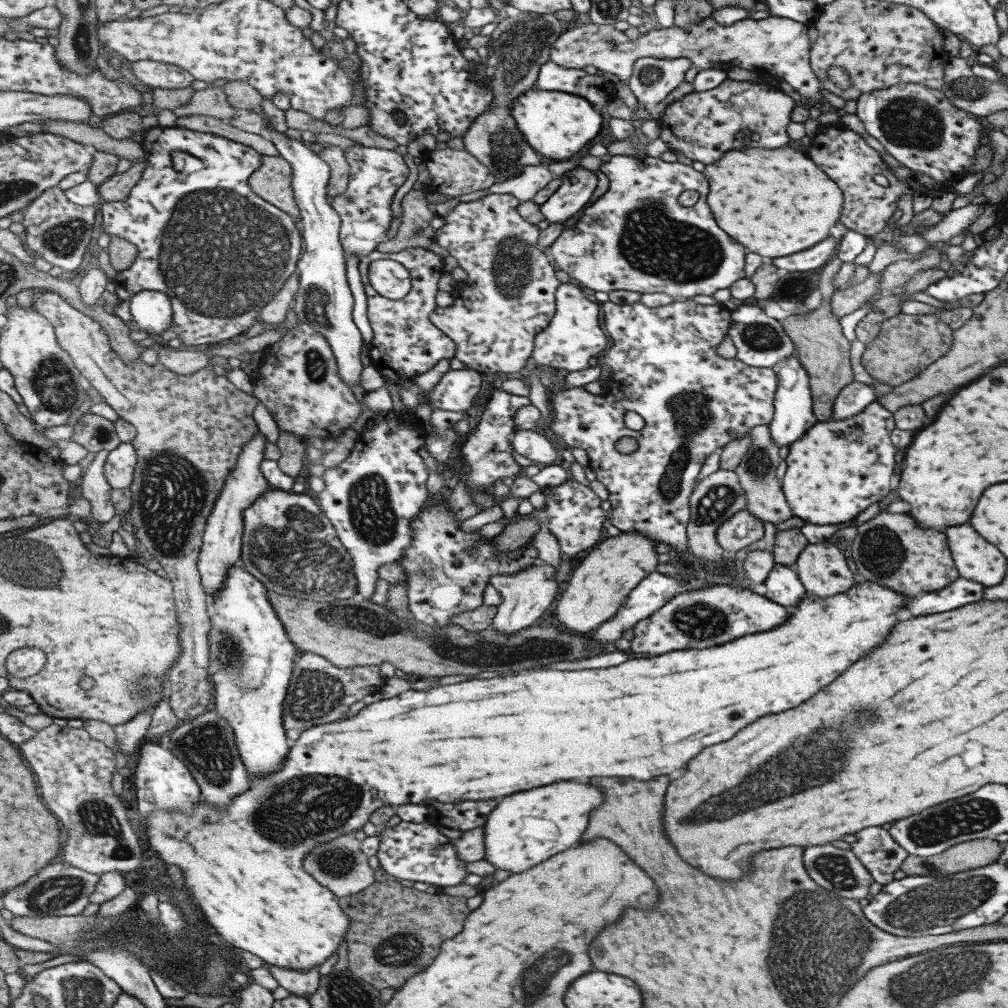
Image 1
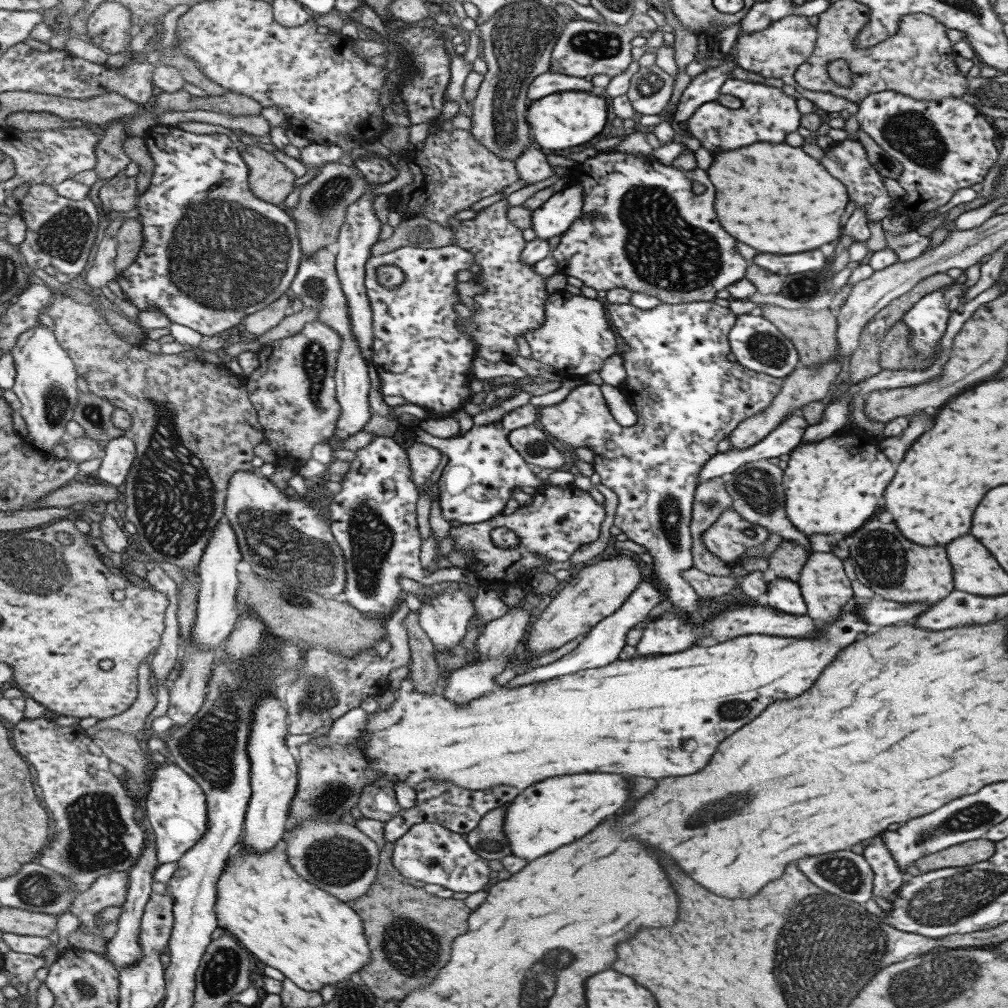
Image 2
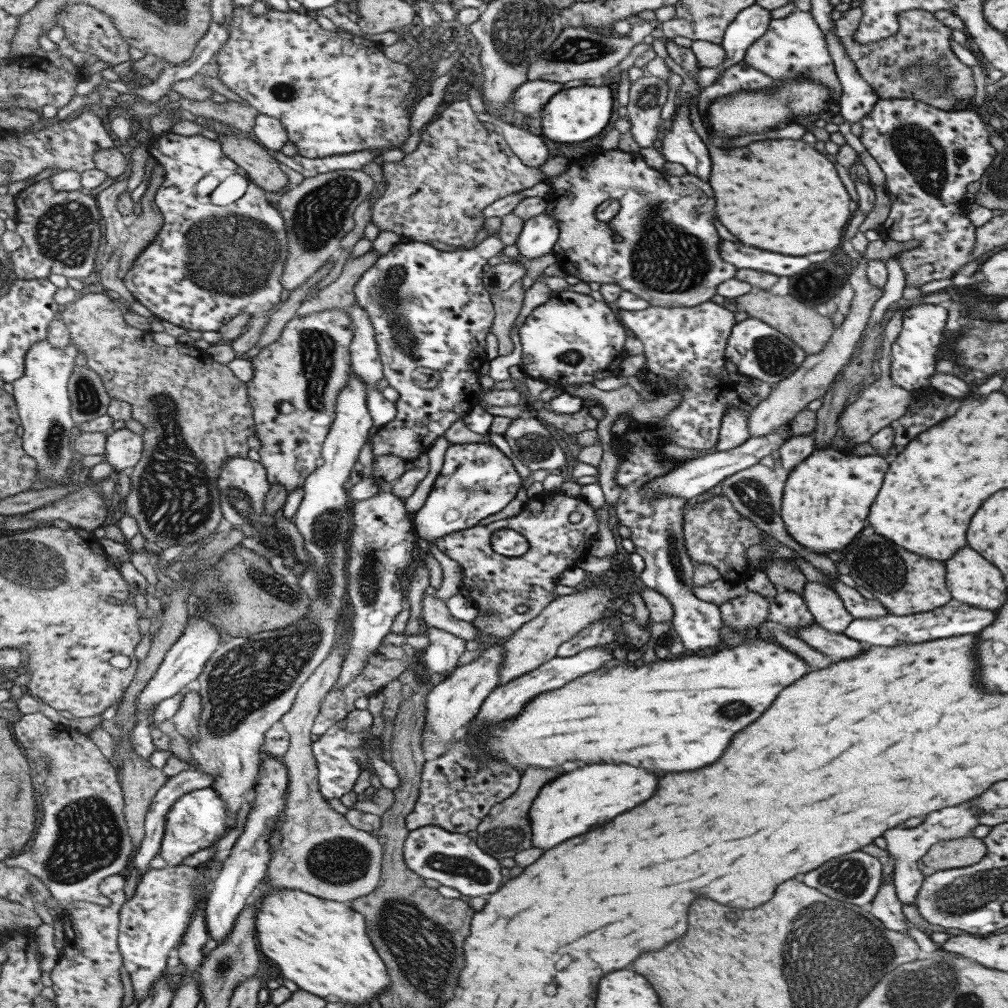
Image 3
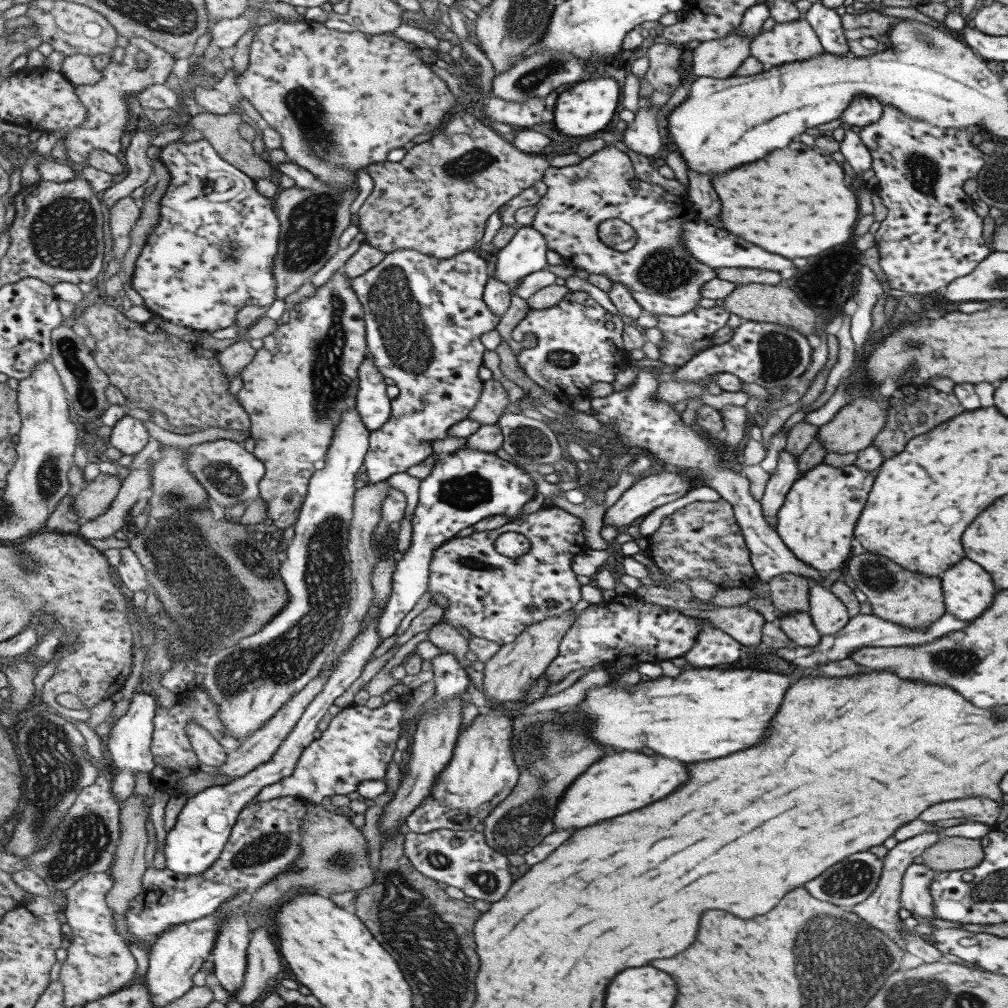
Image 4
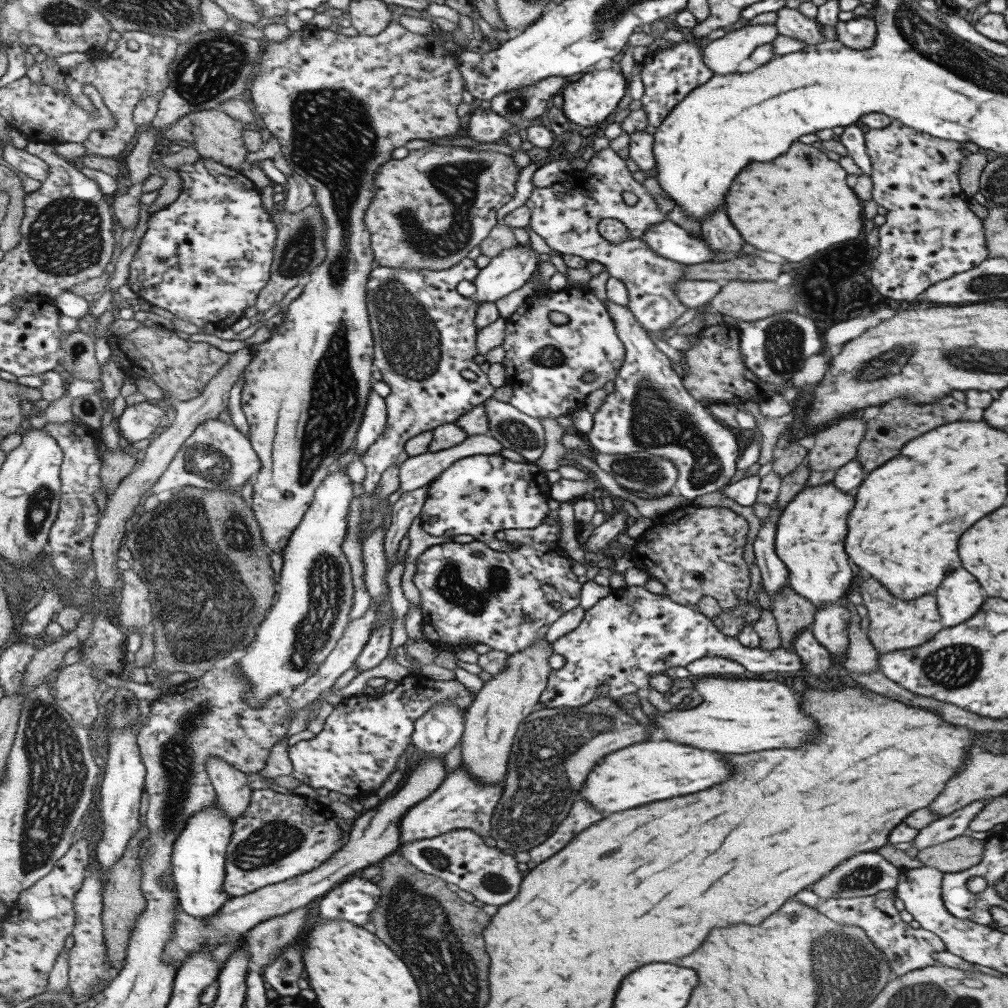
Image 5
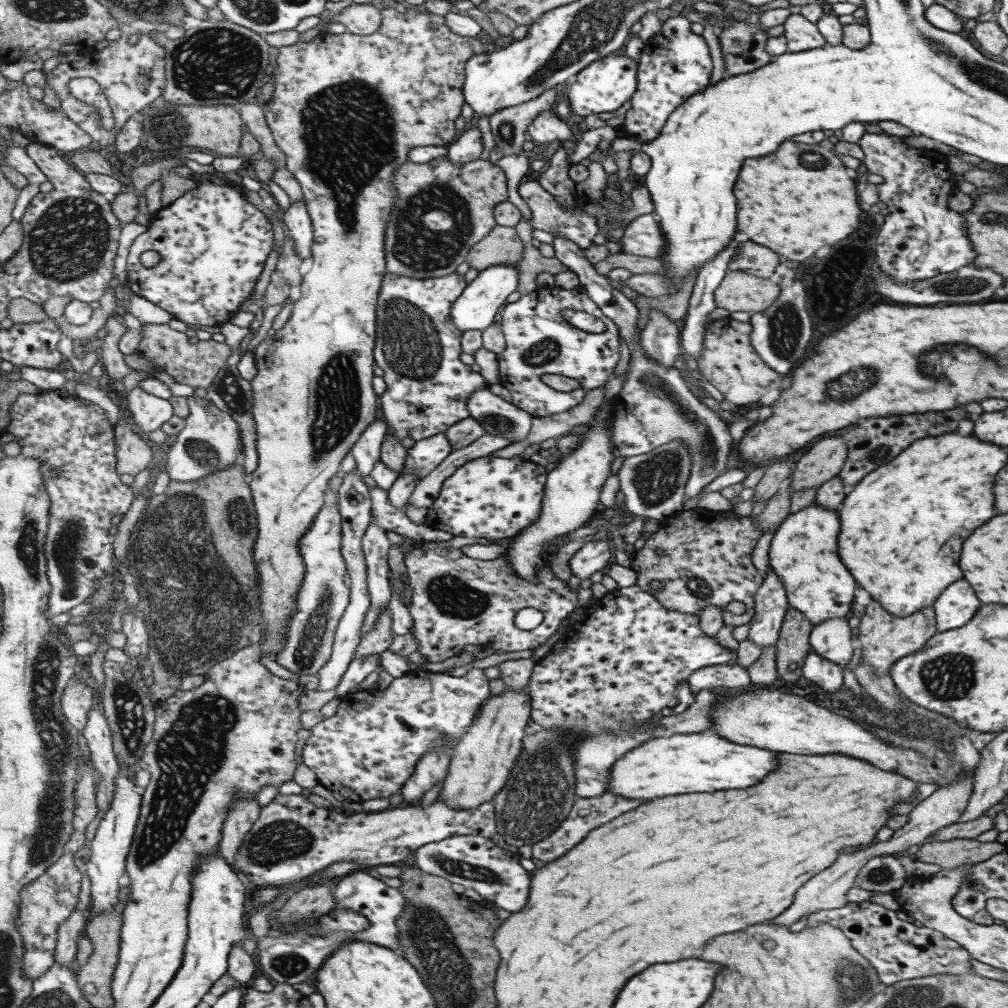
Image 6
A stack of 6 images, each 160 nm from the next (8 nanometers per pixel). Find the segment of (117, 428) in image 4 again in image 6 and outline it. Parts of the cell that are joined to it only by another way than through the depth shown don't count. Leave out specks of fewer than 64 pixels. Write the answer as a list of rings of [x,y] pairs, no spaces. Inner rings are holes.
[[[139,383],[127,392],[126,400],[129,417],[134,419],[133,424],[143,434],[157,430],[163,422],[171,418],[169,402],[141,391]]]

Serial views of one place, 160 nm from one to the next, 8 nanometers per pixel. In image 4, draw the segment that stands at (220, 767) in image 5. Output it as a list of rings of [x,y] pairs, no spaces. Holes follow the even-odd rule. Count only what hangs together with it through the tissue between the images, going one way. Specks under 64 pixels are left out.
[[[189,721],[185,725],[185,730],[196,760],[205,766],[215,768],[225,762],[227,751],[202,726],[195,721]]]

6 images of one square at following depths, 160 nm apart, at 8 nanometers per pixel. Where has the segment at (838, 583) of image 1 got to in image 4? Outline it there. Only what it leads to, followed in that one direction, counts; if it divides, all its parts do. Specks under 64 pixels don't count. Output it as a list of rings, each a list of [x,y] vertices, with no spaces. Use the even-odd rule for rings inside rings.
[[[811,584],[808,590],[808,615],[820,635],[837,633],[850,618],[839,597],[815,584]]]

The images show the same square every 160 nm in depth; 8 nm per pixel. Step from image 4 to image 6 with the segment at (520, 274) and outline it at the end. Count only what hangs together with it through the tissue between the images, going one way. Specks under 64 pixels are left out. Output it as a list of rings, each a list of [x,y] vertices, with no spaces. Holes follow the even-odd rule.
[[[513,265],[488,266],[466,283],[462,293],[452,302],[450,308],[451,322],[461,331],[482,331],[492,322],[497,321],[497,308],[503,306],[515,296],[518,283],[518,270]]]

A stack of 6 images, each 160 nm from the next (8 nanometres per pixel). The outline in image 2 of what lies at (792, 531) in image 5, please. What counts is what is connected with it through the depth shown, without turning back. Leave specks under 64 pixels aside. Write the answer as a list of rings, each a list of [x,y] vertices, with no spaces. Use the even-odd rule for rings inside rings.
[[[861,430],[835,432],[815,442],[798,443],[788,453],[787,466],[782,470],[784,511],[789,522],[806,537],[810,534],[832,534],[849,537],[884,502],[882,492],[892,479],[896,465],[879,450],[876,442]]]

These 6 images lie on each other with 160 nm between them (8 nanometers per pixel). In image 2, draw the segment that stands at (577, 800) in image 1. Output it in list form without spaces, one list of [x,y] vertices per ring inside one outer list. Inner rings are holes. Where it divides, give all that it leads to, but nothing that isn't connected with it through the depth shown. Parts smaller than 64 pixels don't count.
[[[567,774],[531,784],[510,800],[504,812],[503,835],[511,855],[529,862],[581,838],[623,806],[629,788],[631,784],[617,774]]]

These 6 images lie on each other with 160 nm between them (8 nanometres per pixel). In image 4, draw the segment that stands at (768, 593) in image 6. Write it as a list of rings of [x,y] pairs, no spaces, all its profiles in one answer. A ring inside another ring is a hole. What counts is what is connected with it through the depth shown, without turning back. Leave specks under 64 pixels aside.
[[[779,451],[774,473],[768,478],[763,496],[759,501],[763,518],[772,529],[776,526],[776,514],[783,504],[784,496],[787,495],[797,477],[797,458],[789,451]]]

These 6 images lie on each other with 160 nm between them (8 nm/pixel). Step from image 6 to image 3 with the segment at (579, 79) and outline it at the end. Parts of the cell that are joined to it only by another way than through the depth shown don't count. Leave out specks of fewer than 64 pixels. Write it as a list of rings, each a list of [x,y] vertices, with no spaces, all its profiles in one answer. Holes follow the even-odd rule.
[[[598,81],[589,82],[579,87],[570,87],[557,94],[542,106],[540,110],[541,136],[553,140],[553,142],[579,143],[595,136],[605,128],[611,116],[611,104],[613,104],[613,83]]]

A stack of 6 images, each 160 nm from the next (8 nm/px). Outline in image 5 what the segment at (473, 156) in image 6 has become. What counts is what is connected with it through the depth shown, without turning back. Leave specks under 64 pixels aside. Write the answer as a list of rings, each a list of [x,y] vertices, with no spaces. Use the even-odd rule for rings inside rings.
[[[477,107],[469,116],[467,124],[467,134],[473,142],[498,142],[502,140],[502,135],[521,126],[512,126],[505,118],[496,115],[489,109]]]

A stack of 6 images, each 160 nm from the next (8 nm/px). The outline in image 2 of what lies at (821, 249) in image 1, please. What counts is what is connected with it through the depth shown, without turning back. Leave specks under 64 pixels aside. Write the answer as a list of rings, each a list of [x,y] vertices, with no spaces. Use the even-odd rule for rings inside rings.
[[[819,250],[803,252],[803,254],[791,254],[791,256],[771,256],[771,254],[757,254],[753,258],[753,264],[759,268],[765,268],[773,274],[793,274],[793,272],[805,272],[807,270],[820,269],[828,260],[823,258]]]

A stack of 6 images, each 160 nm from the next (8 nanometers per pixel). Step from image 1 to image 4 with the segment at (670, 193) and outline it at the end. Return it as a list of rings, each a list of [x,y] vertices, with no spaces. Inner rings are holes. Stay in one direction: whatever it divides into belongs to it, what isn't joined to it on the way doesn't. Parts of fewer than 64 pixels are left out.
[[[607,145],[577,164],[563,168],[547,167],[542,176],[546,193],[535,204],[536,213],[530,225],[543,235],[546,247],[559,254],[565,266],[580,267],[588,274],[602,274],[612,283],[624,286],[631,293],[633,300],[653,316],[685,314],[701,300],[702,286],[716,276],[716,269],[700,263],[687,252],[680,237],[682,224],[697,219],[696,207],[687,194],[675,196],[652,183],[635,181],[635,186],[631,188],[629,182],[633,178],[635,172],[626,154]],[[609,218],[619,218],[633,229],[636,241],[629,250],[611,250],[599,240],[598,224]]]

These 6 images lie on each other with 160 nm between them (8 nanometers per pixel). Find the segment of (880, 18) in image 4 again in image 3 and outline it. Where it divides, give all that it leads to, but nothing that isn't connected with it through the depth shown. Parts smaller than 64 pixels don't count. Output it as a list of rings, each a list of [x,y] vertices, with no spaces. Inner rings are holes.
[[[856,4],[851,6],[841,14],[841,18],[832,22],[832,31],[860,77],[867,82],[879,99],[917,100],[944,111],[951,111],[955,104],[966,105],[972,99],[975,87],[973,77],[971,77],[971,69],[960,63],[949,47],[949,40],[955,32],[936,20],[933,13],[925,10],[907,10],[899,13],[897,15],[898,29],[895,34],[877,42],[859,44],[852,38],[861,16],[859,6]],[[912,64],[936,64],[938,68],[942,68],[942,74],[946,74],[944,76],[946,89],[942,93],[936,93],[935,89],[929,87],[922,89],[910,85],[902,77],[902,70]]]

